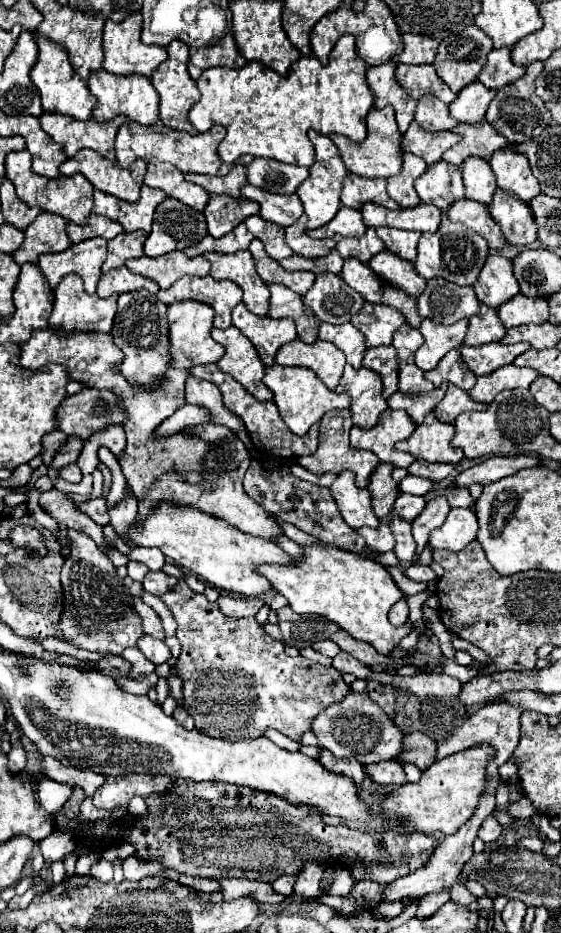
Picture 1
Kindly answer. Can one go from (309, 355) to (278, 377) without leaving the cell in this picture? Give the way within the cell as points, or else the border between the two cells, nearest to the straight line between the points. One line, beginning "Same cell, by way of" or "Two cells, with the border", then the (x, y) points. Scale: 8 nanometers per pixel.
Two cells, with the border (275, 363), (283, 367), (309, 368), (318, 375), (320, 380), (324, 381), (324, 384), (329, 389), (335, 390)

